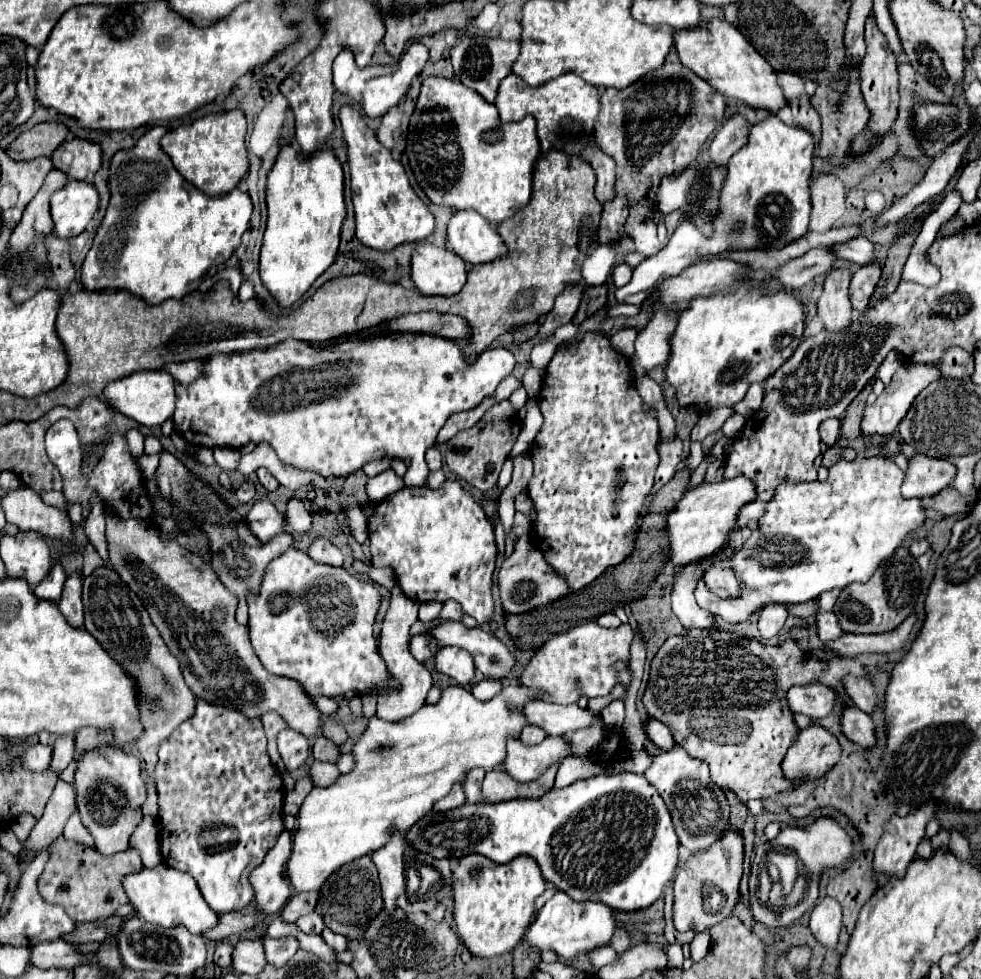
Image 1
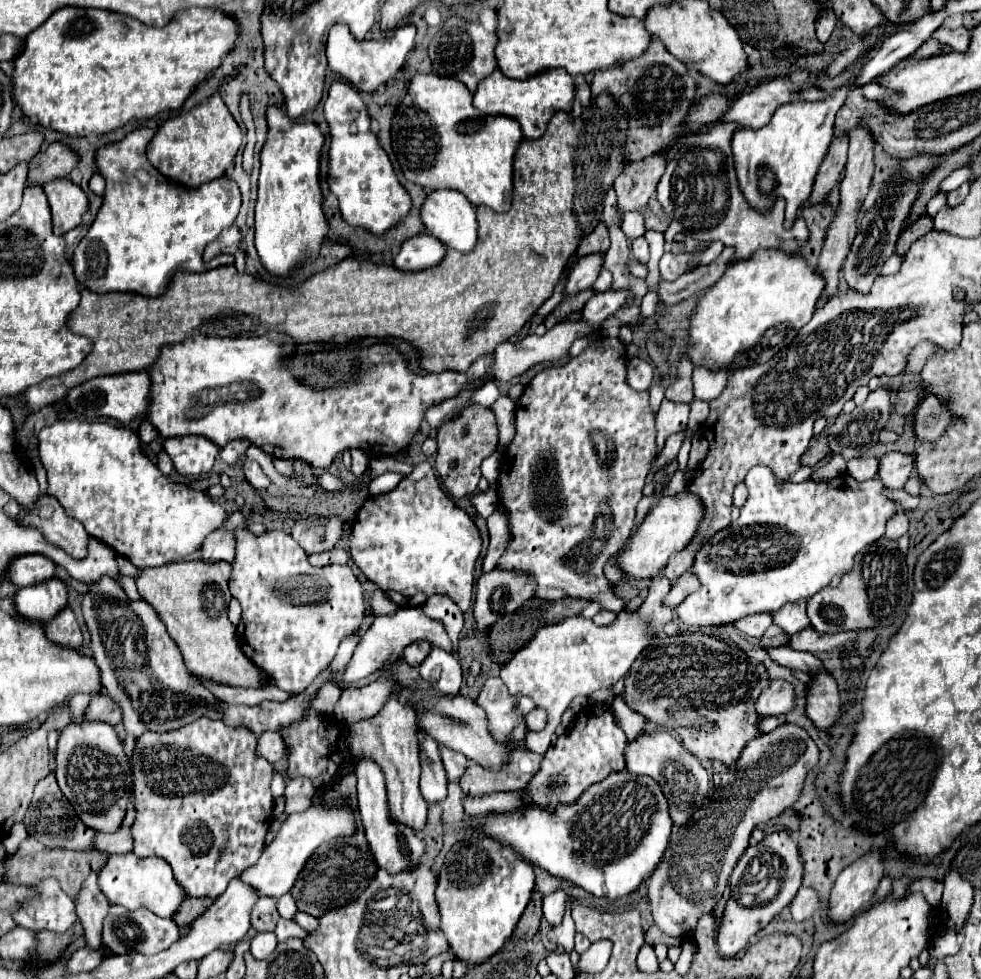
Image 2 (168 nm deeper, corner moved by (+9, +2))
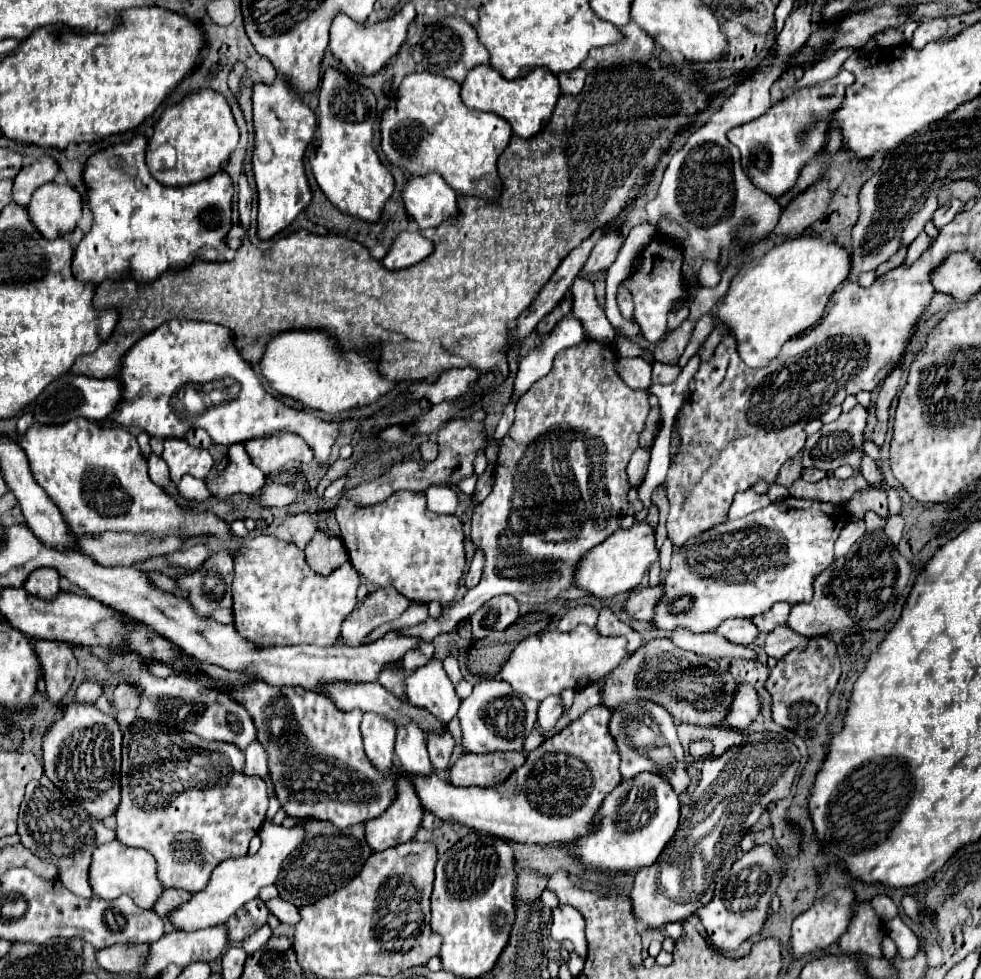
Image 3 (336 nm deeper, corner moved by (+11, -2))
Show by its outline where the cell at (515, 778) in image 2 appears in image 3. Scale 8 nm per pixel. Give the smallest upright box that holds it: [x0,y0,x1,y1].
[450,752,526,788]

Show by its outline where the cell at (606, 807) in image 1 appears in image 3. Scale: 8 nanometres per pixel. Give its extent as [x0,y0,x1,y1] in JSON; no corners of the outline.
[568,772,680,876]

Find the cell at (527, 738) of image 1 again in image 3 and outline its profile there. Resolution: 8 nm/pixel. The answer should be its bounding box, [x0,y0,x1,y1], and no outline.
[538,698,562,730]

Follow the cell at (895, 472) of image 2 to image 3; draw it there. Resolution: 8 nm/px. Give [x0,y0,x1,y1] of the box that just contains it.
[860,456,882,486]

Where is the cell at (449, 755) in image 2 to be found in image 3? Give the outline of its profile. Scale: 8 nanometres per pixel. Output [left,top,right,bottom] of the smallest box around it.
[426,734,454,772]

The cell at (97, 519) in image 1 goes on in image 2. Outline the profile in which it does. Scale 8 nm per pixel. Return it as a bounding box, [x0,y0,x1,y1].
[118,576,142,600]

